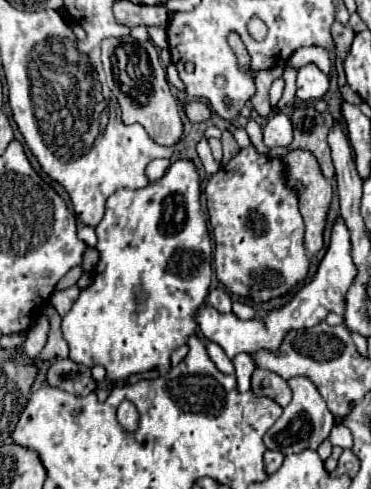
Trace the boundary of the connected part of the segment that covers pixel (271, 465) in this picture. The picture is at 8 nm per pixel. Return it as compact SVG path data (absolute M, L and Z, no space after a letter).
M266 451L264 453L264 461L266 461L266 469L268 473L276 473L284 461L284 455L282 453L276 453L276 451Z

